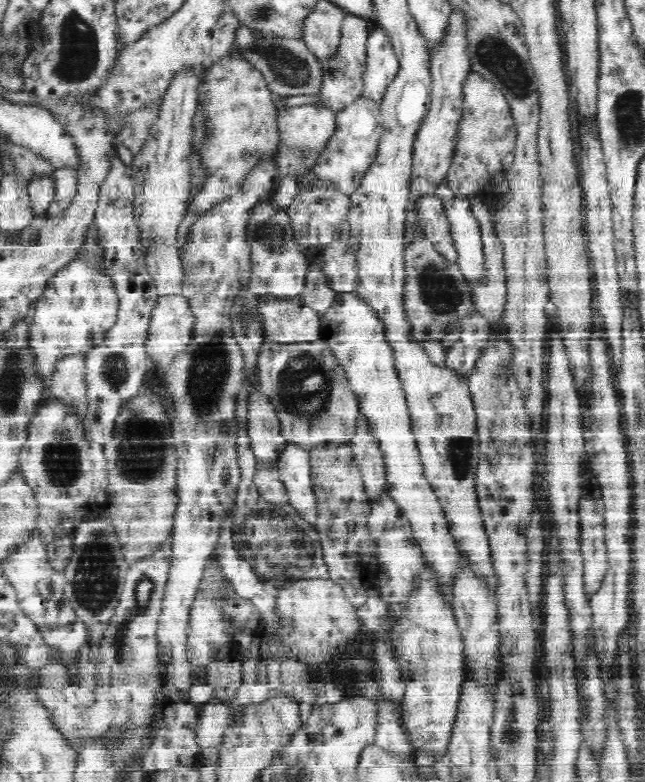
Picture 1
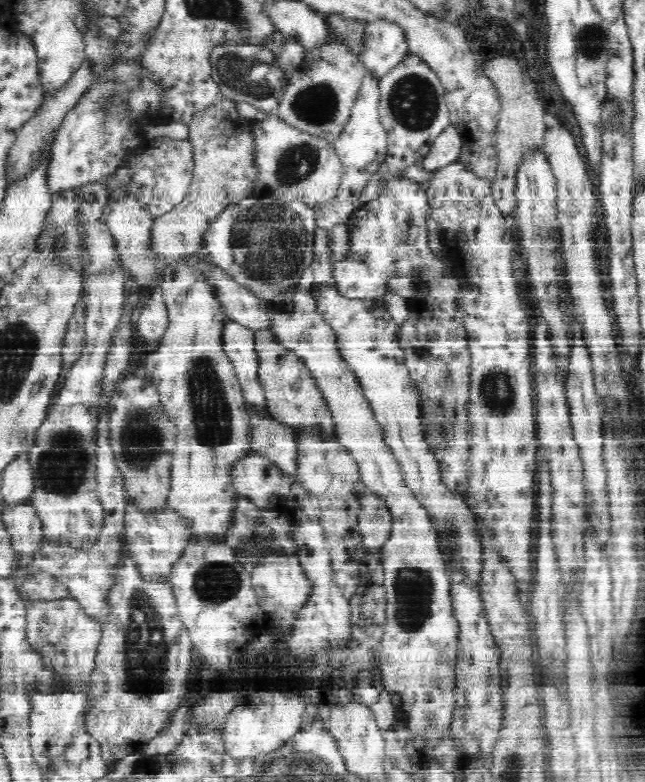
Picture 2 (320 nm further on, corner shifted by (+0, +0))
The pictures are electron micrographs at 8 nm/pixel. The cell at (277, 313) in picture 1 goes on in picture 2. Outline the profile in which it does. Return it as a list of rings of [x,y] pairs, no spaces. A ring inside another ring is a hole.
[[[218,265],[211,268],[210,275],[230,320],[254,332],[270,330],[274,324],[274,306],[271,306],[270,301],[256,296],[253,290],[238,284]]]

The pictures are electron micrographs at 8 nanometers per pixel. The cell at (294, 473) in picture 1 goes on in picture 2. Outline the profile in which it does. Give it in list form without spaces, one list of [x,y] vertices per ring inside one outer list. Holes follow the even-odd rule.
[[[251,415],[251,443],[254,453],[266,457],[292,484],[299,483],[297,466],[299,448],[298,432],[272,418]]]

